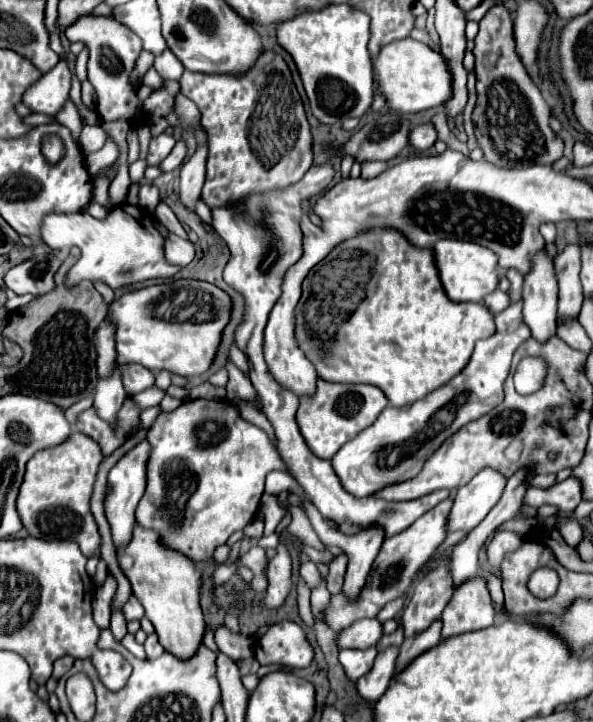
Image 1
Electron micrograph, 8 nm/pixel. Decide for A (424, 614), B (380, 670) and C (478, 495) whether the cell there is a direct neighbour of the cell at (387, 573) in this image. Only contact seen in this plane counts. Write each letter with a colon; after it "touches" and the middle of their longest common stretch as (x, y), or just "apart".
A: touches (414, 581)
B: apart
C: touches (447, 516)

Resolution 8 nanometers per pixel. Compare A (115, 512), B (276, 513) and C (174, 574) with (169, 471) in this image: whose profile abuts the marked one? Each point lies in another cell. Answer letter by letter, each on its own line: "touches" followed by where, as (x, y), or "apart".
A: touches (145, 481)
B: touches (259, 501)
C: touches (167, 546)

